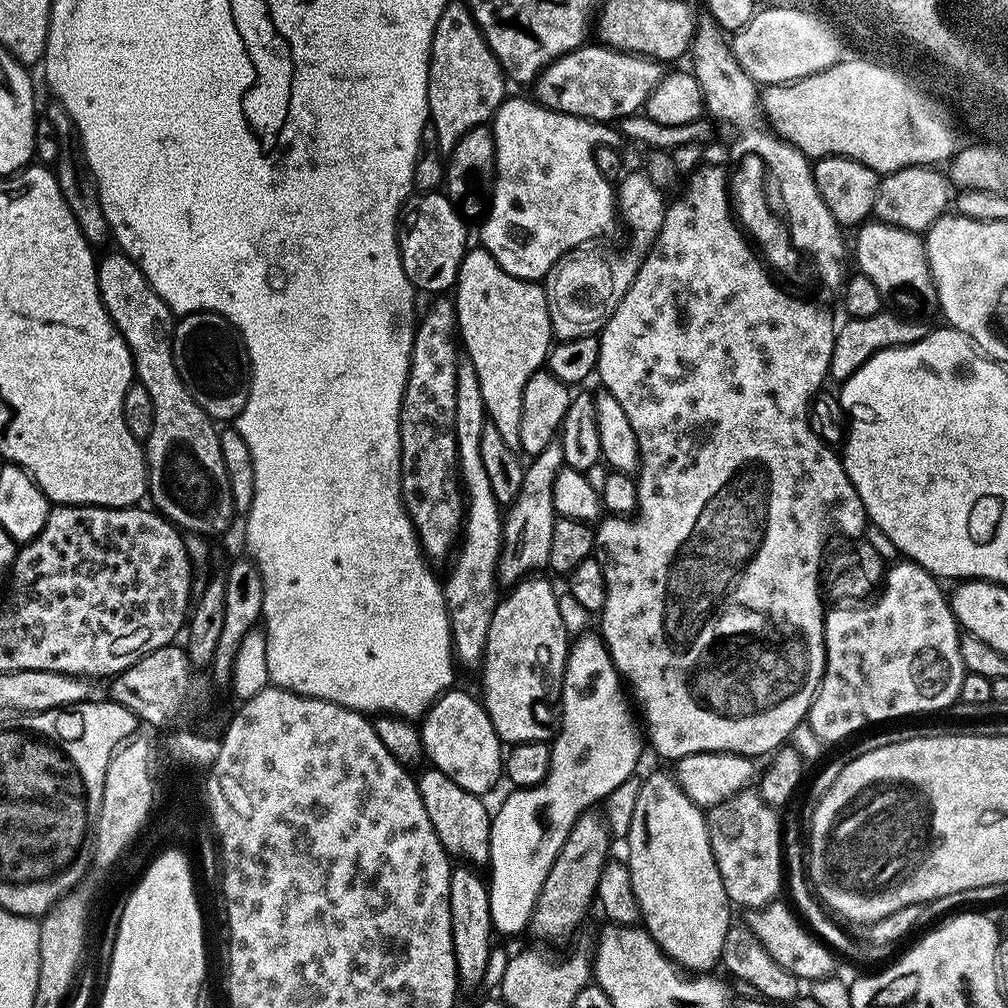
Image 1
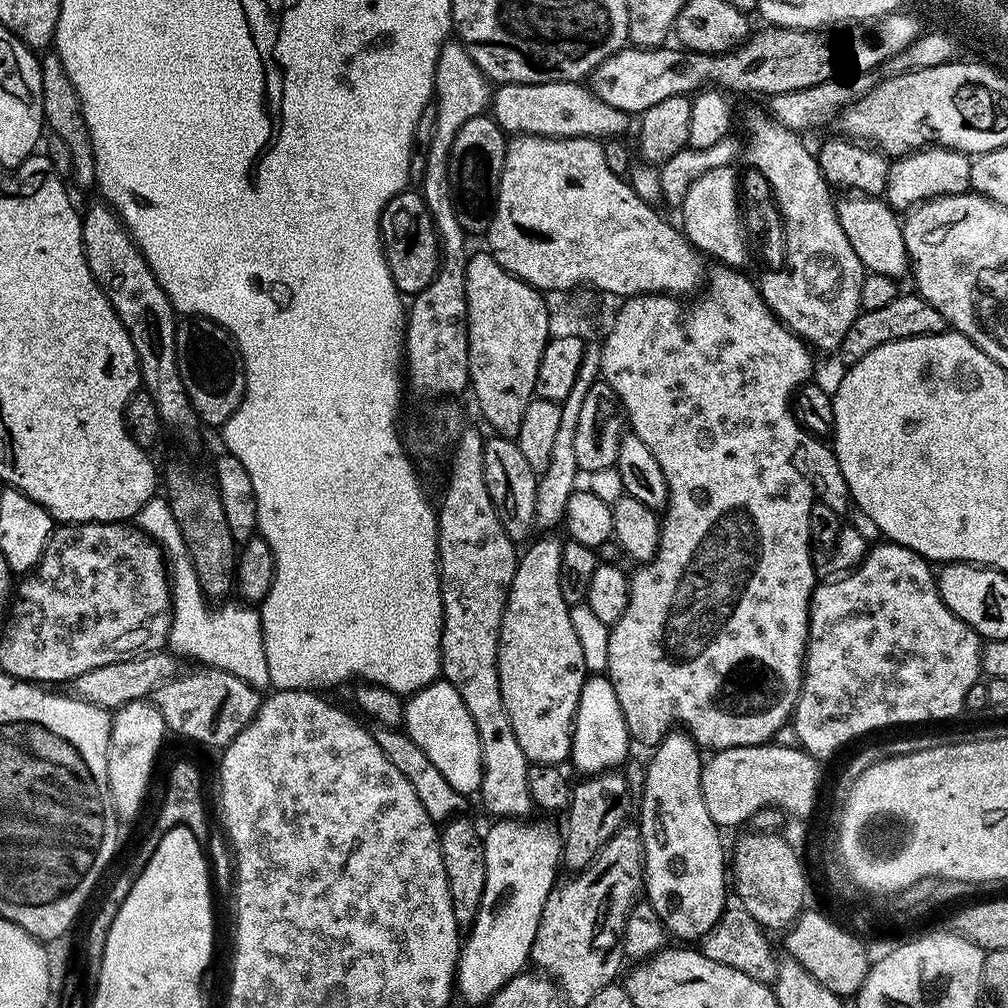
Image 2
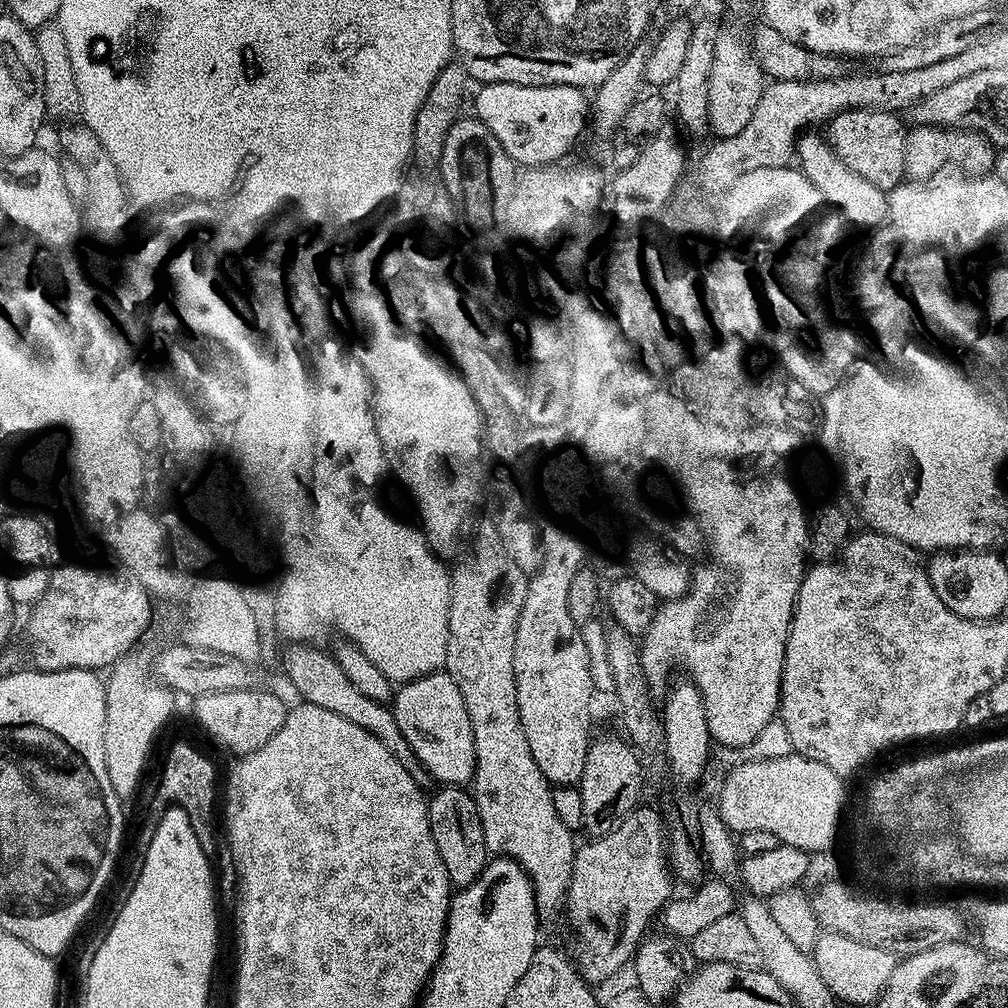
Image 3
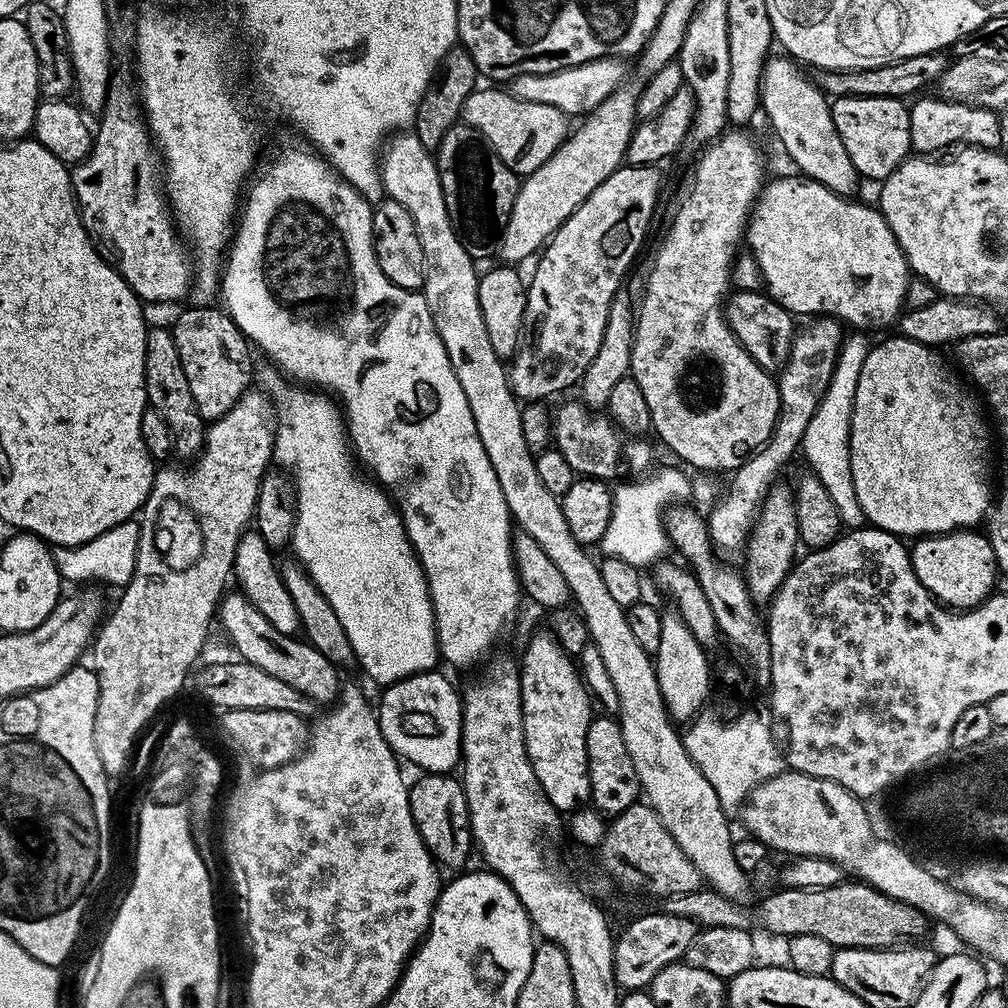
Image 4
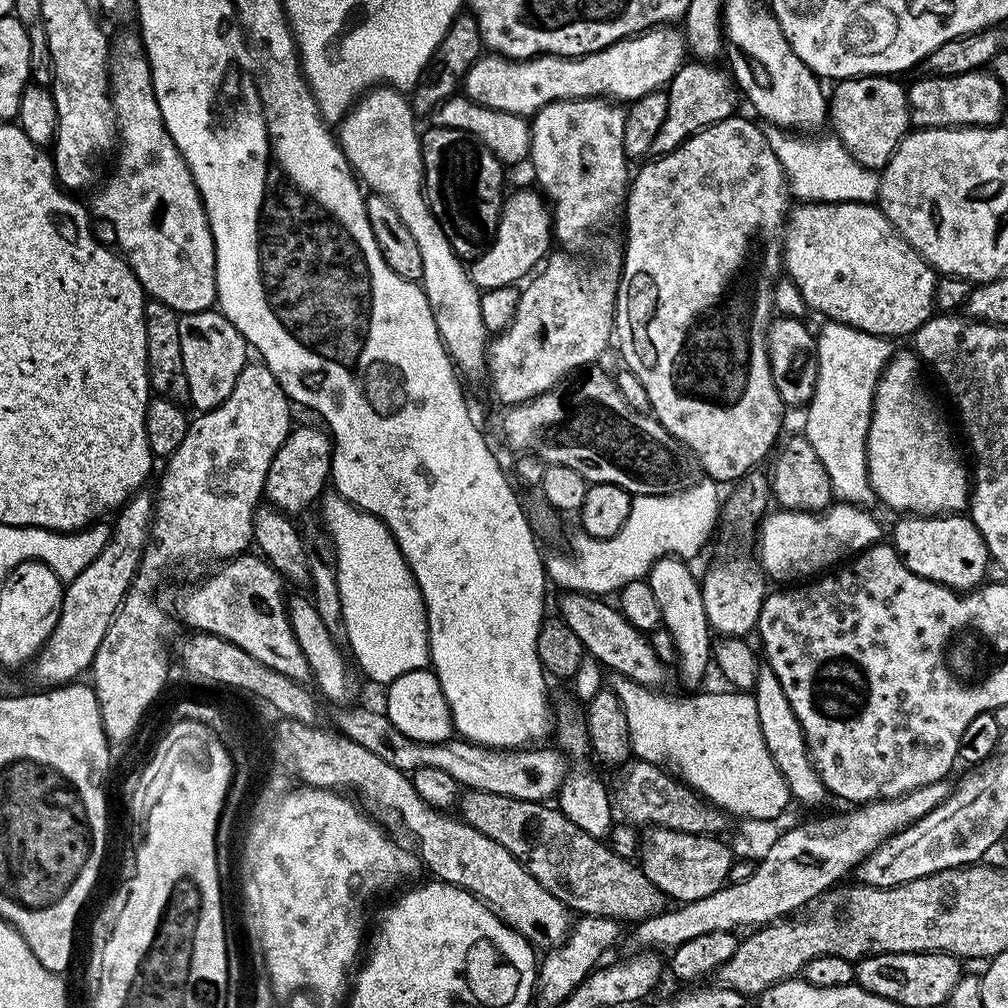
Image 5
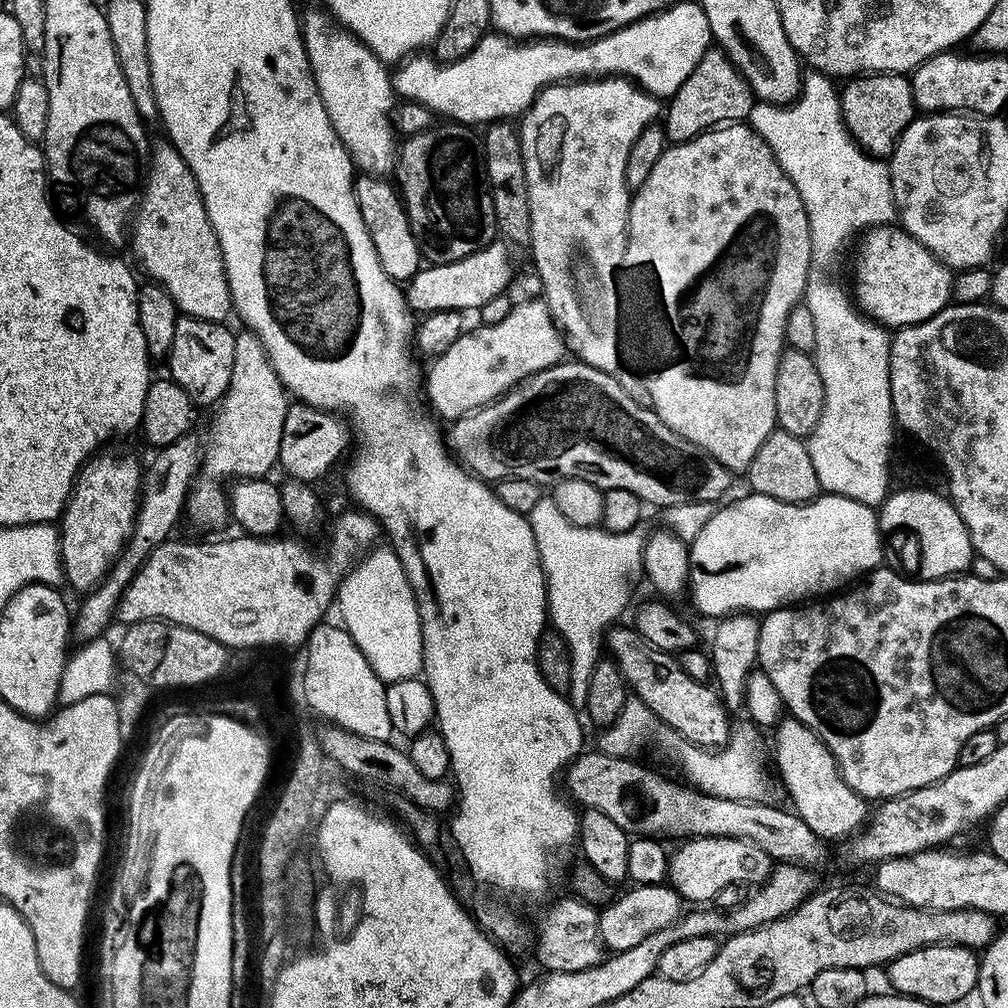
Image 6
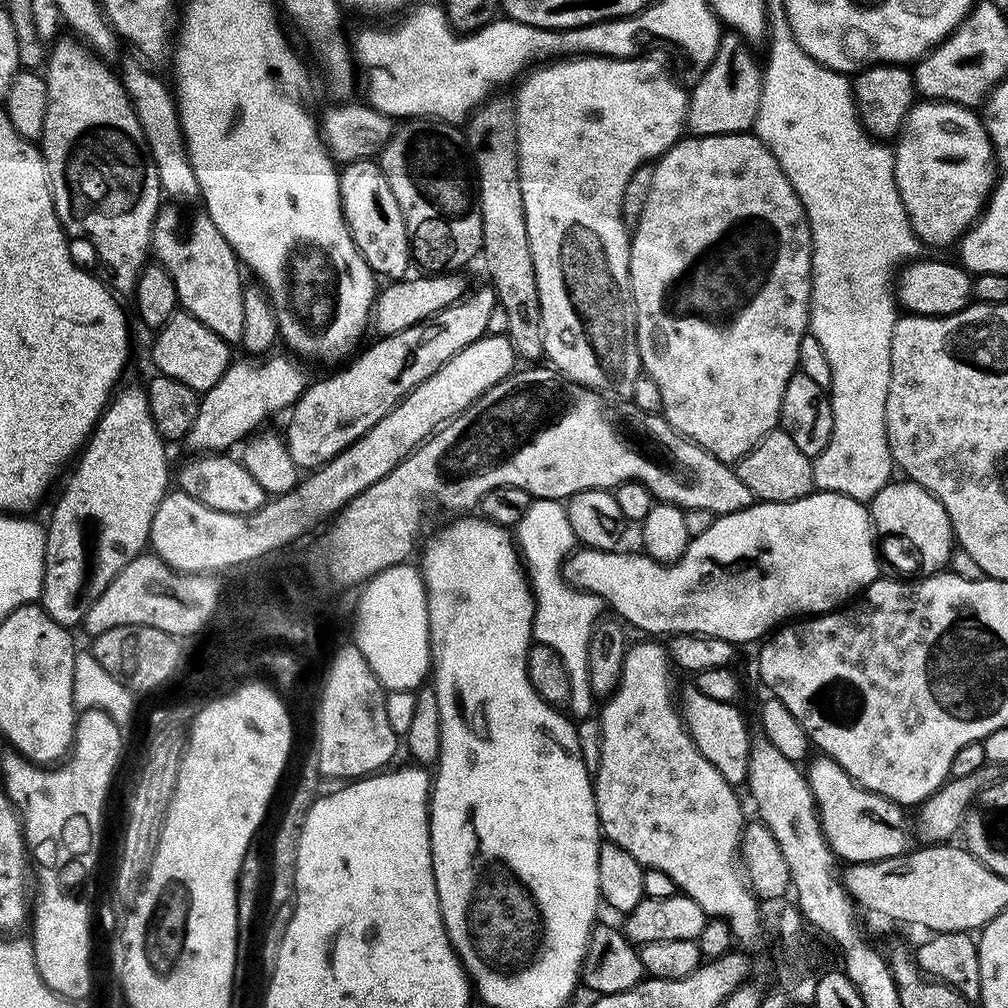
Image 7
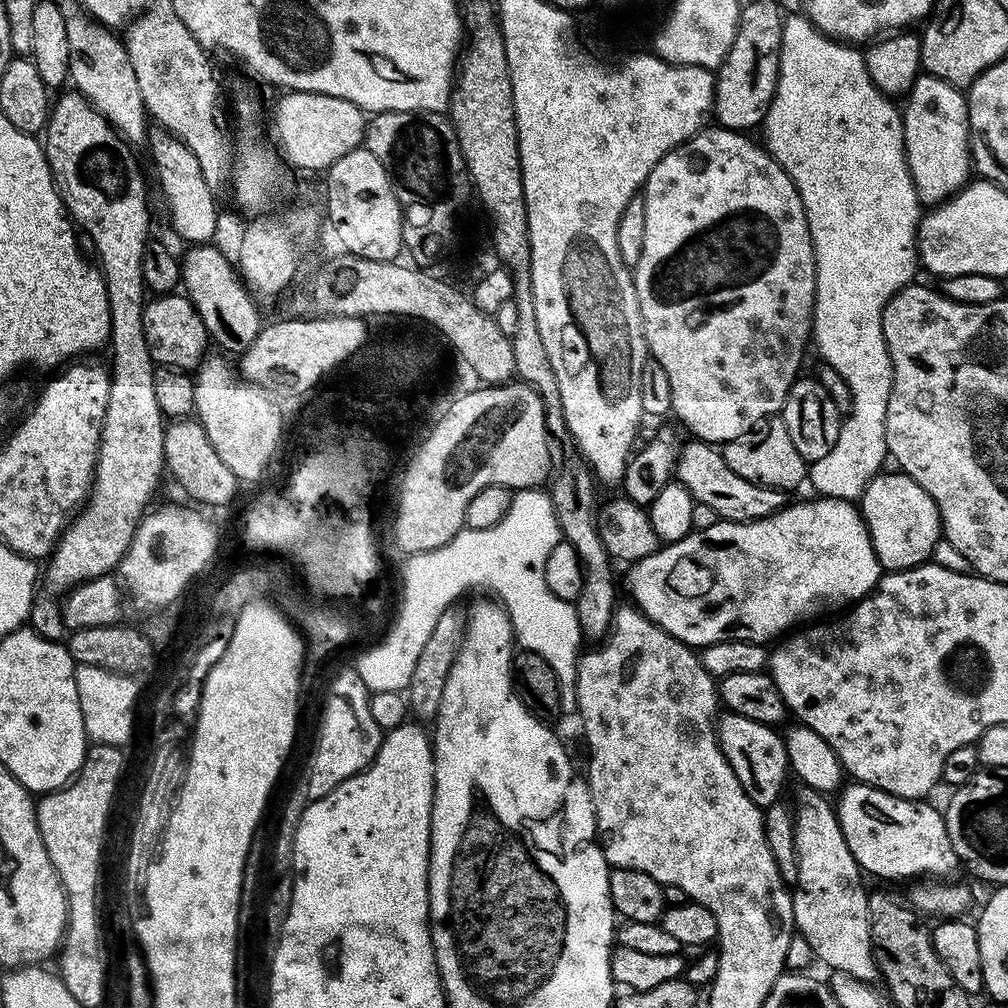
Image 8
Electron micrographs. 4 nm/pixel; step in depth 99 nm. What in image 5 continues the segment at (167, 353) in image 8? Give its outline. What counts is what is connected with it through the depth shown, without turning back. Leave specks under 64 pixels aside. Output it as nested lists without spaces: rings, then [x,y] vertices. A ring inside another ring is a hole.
[[[219,310],[185,312],[178,322],[178,342],[182,342],[188,400],[196,407],[195,411],[208,412],[226,402],[226,398],[230,398],[230,390],[234,390],[234,382],[238,382],[244,365],[250,360],[250,345],[244,335]]]

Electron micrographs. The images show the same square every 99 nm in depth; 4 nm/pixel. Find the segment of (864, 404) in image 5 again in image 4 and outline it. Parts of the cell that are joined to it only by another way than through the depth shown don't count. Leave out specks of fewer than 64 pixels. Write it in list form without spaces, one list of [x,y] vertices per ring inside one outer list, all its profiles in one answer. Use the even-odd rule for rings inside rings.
[[[852,334],[856,336],[852,336],[843,341],[840,346],[840,352],[836,355],[836,369],[834,370],[834,374],[832,375],[832,383],[828,385],[828,392],[825,394],[824,399],[821,400],[820,405],[818,406],[818,410],[816,411],[816,415],[812,420],[812,424],[810,426],[806,426],[806,434],[804,435],[804,443],[802,445],[802,456],[805,456],[808,459],[808,464],[810,467],[811,475],[817,476],[818,479],[822,482],[822,486],[826,486],[826,490],[830,490],[830,498],[834,498],[834,506],[838,506],[838,510],[840,511],[841,521],[849,529],[859,528],[861,525],[865,523],[864,519],[864,511],[862,510],[862,506],[858,506],[858,498],[854,494],[854,478],[850,474],[850,430],[848,429],[852,425],[852,407],[854,406],[854,394],[856,393],[856,387],[858,386],[858,374],[862,370],[862,362],[866,362],[866,358],[868,357],[868,349],[870,347],[869,341],[866,342],[863,340],[863,335],[860,334]]]

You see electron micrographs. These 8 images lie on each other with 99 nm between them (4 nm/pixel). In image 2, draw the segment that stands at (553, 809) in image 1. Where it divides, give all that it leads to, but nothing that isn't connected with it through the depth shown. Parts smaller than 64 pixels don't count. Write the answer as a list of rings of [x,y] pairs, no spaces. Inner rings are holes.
[[[589,675],[580,691],[580,701],[576,711],[576,729],[572,731],[570,764],[573,764],[578,771],[584,772],[580,774],[585,777],[599,776],[602,772],[619,769],[629,759],[628,744],[630,745],[630,737],[626,726],[626,718],[622,714],[618,694],[614,694],[614,686],[609,682],[607,675]],[[500,818],[489,832],[483,833],[486,858],[486,890],[482,890],[482,902],[478,914],[462,940],[460,963],[456,966],[458,996],[468,1004],[480,1004],[492,996],[512,976],[519,976],[529,963],[531,944],[538,932],[539,919],[546,905],[547,896],[557,883],[556,867],[562,864],[562,836],[548,824],[524,824],[520,818]]]

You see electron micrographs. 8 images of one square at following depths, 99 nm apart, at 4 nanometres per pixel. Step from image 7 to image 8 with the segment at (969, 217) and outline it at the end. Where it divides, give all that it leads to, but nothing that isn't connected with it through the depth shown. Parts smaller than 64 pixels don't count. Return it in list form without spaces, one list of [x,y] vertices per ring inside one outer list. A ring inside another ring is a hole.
[[[921,74],[903,101],[902,115],[904,153],[920,203],[924,206],[943,204],[969,183],[974,172],[965,93],[950,82],[942,82],[942,78]]]

